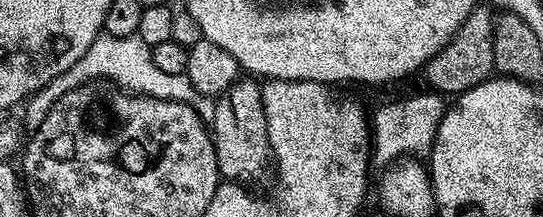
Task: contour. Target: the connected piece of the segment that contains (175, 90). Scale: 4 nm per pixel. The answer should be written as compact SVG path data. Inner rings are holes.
M101 34L90 46L90 50L86 50L86 54L82 54L82 58L78 58L78 62L70 66L70 70L66 70L66 74L58 74L58 78L46 82L42 90L28 97L22 108L23 127L35 130L38 126L42 126L44 116L50 110L50 106L54 106L54 102L58 102L62 94L70 94L70 90L93 82L111 82L115 87L138 96L153 96L156 99L173 100L183 104L195 105L198 100L198 93L188 81L187 75L162 74L162 70L154 66L151 47L146 42L142 42L138 34L126 38L114 38Z

